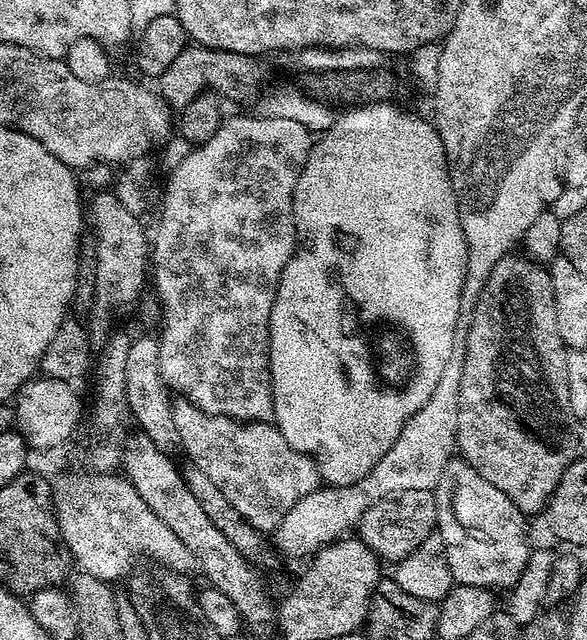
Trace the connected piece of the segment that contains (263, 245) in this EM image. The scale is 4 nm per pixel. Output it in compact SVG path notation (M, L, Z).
M233 116L222 119L219 130L215 130L215 134L205 144L196 145L183 158L183 162L179 162L179 166L175 166L171 170L173 176L169 180L169 185L165 188L165 201L161 204L161 217L157 220L157 233L152 233L151 236L151 284L157 287L155 299L159 305L159 316L163 323L160 325L159 339L161 345L159 346L159 362L161 363L161 373L165 379L166 384L174 393L182 392L184 399L190 404L194 404L199 410L203 410L212 416L229 416L233 420L240 420L242 422L269 422L273 418L273 383L271 382L271 374L269 373L269 319L271 318L271 310L273 303L277 297L277 287L281 281L283 270L287 266L287 262L298 245L297 242L297 223L293 217L293 195L295 194L295 186L299 182L299 174L303 170L303 166L309 157L309 151L313 149L315 143L314 133L310 132L307 126L303 126L299 122L295 122L291 118L283 118L282 116L269 116L265 120L256 120L253 116Z

